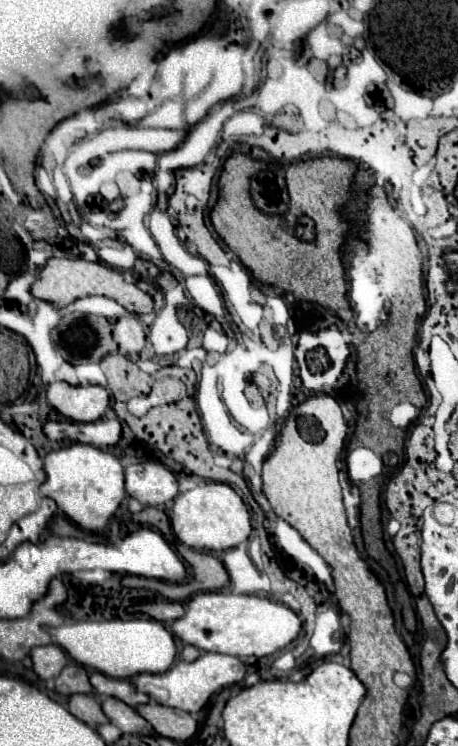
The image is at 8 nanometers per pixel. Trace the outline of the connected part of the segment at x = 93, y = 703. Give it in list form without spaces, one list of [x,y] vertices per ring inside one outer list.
[[[73,694],[69,698],[69,712],[91,728],[107,722],[107,716],[103,714],[99,702],[91,694]]]

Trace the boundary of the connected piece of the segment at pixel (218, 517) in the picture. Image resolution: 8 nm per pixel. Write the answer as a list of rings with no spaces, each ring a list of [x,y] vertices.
[[[203,482],[185,494],[177,494],[171,512],[169,520],[175,536],[195,550],[221,552],[245,542],[251,534],[251,518],[241,496],[223,482]]]

